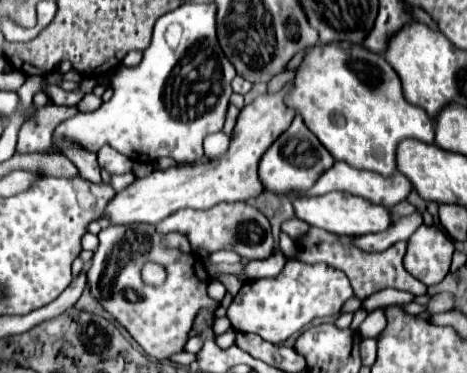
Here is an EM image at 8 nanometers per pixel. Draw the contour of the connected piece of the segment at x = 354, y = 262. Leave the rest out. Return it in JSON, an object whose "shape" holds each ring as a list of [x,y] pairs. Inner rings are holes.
{"shape":[[[309,227],[309,231],[299,237],[297,253],[295,253],[293,259],[305,261],[305,263],[327,263],[335,269],[341,269],[343,273],[347,273],[351,287],[353,287],[353,293],[359,301],[365,301],[367,295],[373,295],[375,291],[385,289],[385,287],[411,291],[413,295],[425,295],[427,293],[427,287],[419,279],[409,275],[403,267],[403,255],[405,255],[407,243],[399,241],[399,243],[391,245],[387,251],[367,253],[367,251],[361,251],[359,247],[355,247],[351,241],[353,241],[353,237],[339,237],[339,235],[333,235],[329,231],[317,229],[317,227]]]}

